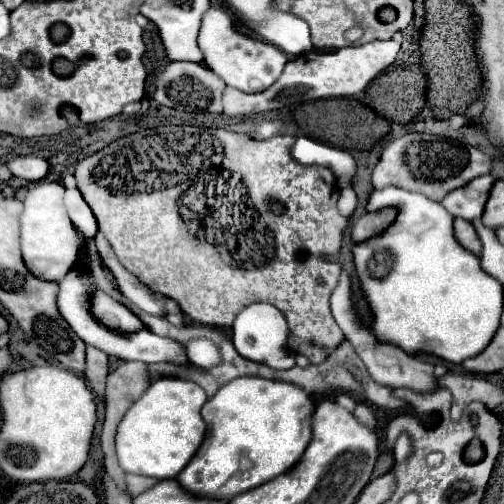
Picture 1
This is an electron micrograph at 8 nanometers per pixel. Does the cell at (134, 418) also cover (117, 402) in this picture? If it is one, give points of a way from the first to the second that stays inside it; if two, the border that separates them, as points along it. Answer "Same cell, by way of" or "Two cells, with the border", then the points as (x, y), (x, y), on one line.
Two cells, with the border (116, 453), (115, 437), (119, 423), (123, 420), (125, 413), (131, 408), (131, 405), (143, 396), (143, 393), (147, 391), (152, 382)

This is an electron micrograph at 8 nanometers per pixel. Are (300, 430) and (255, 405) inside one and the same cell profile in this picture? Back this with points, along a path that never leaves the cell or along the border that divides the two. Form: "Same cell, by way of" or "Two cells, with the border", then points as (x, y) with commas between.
Same cell, by way of (295, 427)

